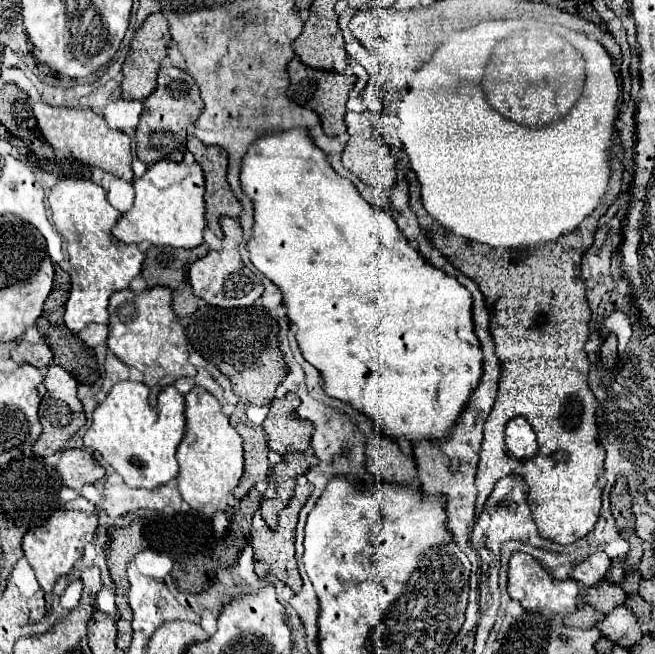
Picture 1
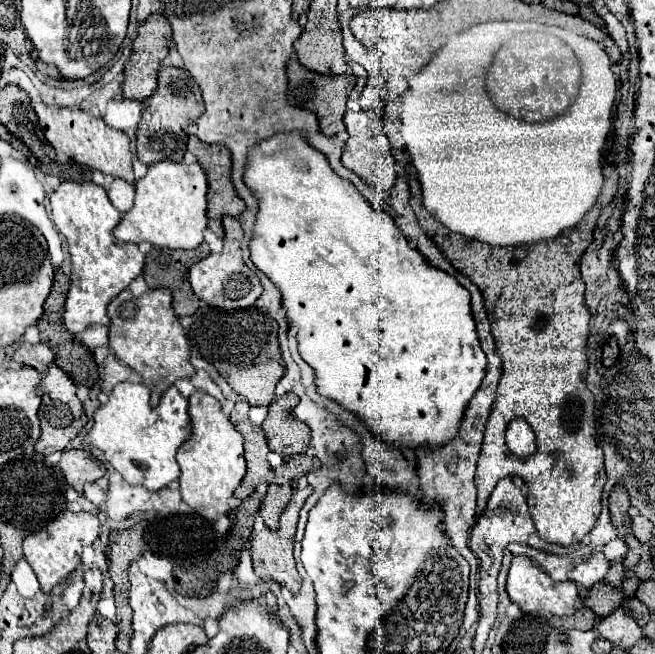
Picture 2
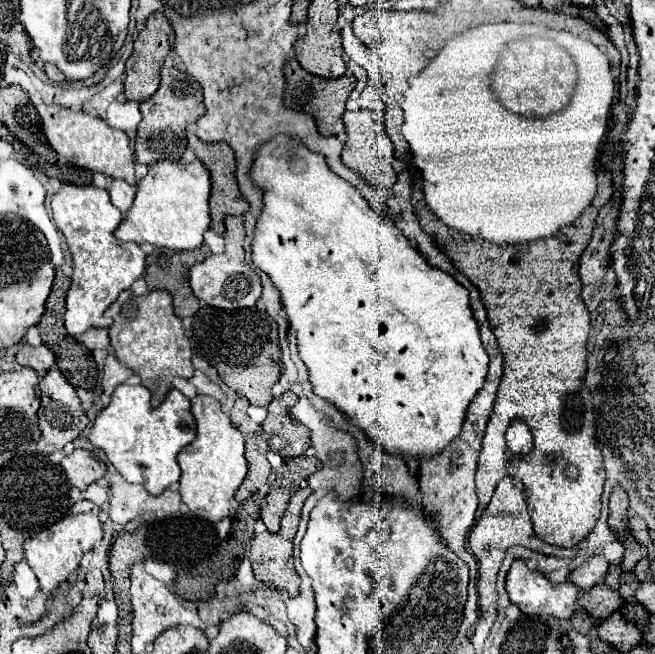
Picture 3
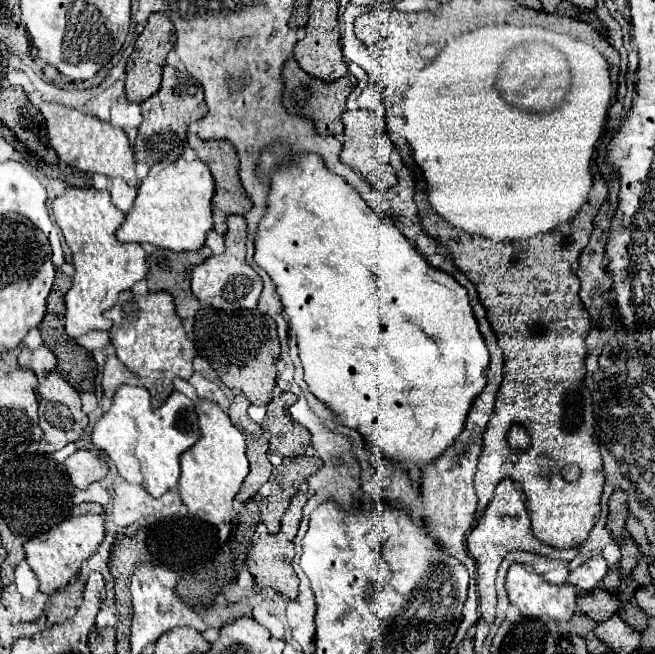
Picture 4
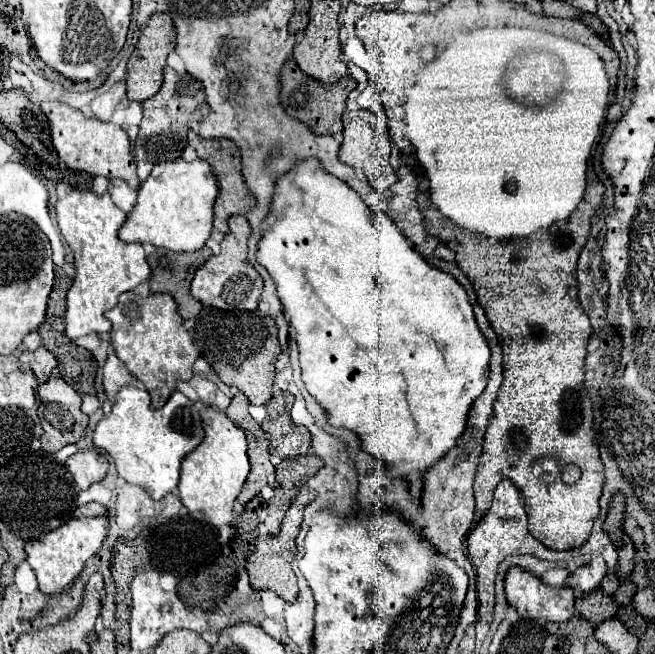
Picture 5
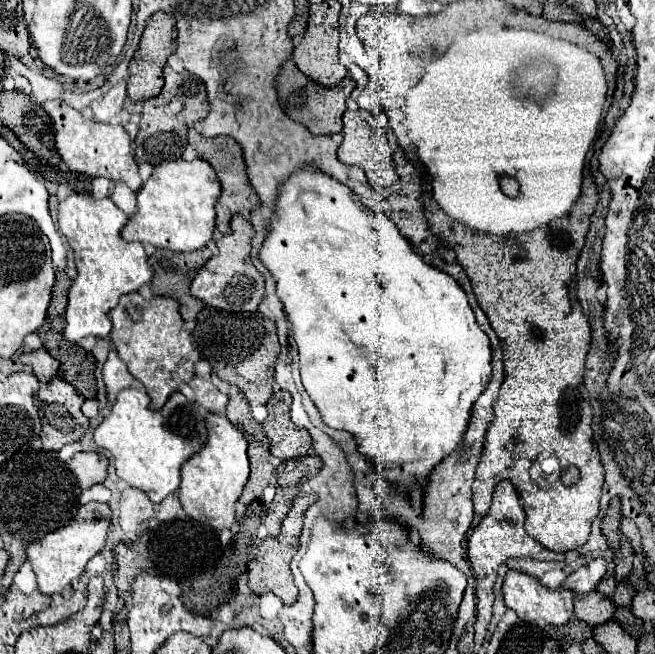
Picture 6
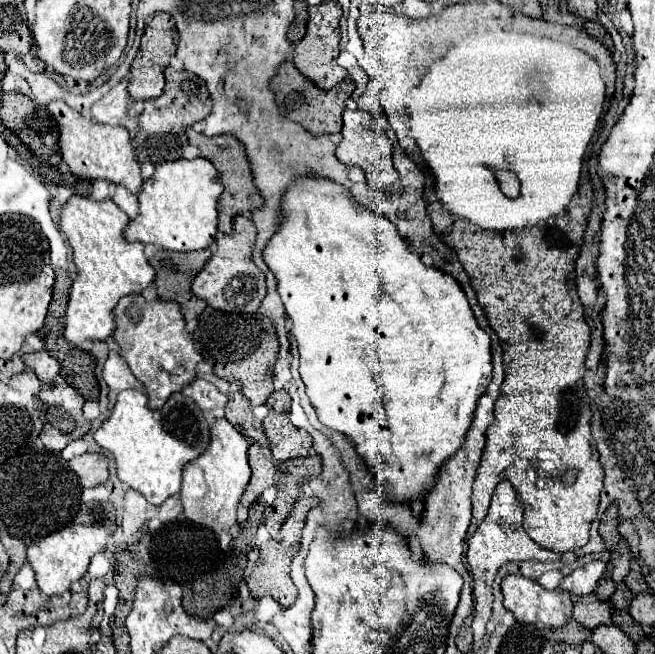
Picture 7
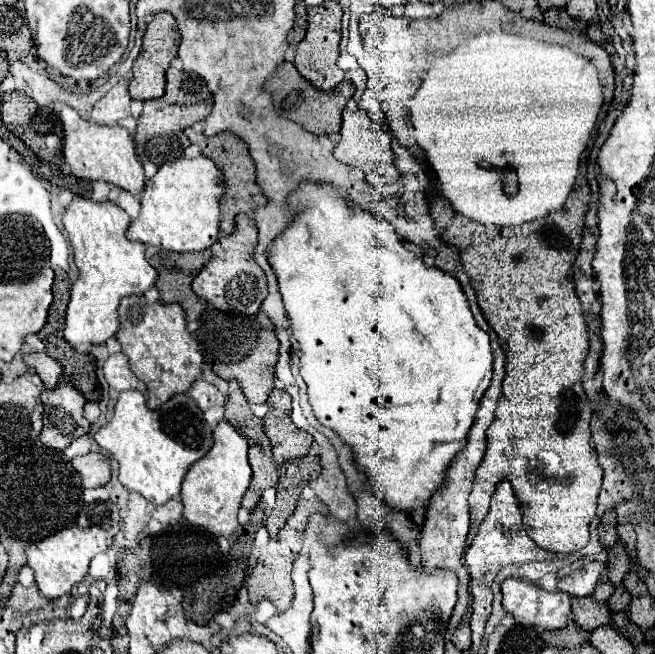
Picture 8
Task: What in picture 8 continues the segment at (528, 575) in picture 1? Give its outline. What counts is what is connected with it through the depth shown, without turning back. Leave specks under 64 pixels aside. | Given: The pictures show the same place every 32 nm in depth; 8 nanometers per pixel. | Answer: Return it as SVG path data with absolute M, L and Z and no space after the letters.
M506 578L502 582L502 606L522 626L536 627L540 634L545 630L560 630L570 620L570 596L564 592L546 592L544 588L520 578Z

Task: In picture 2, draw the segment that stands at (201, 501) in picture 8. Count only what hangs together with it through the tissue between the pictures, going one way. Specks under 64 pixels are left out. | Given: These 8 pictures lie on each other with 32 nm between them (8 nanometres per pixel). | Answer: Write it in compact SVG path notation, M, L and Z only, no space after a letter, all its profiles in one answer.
M196 392L190 396L190 418L192 418L192 438L184 442L178 450L176 458L180 464L180 494L182 500L202 518L216 520L222 514L228 514L228 500L242 482L246 474L246 460L244 460L244 438L242 434L230 424L228 416L222 412L220 402L204 392Z

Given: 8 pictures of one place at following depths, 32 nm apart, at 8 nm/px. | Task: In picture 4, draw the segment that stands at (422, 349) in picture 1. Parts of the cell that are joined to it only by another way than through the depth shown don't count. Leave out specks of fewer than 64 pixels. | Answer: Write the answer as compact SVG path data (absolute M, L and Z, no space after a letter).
M276 142L276 146L270 146L262 154L262 160L260 160L260 174L266 174L270 178L272 190L268 196L268 210L258 226L254 260L272 278L276 292L280 296L280 302L284 306L284 312L288 316L288 322L296 330L300 360L302 360L302 368L304 368L304 382L308 384L308 390L334 412L336 424L358 430L374 454L380 454L380 458L388 458L388 460L396 462L396 470L408 472L410 468L424 468L424 466L432 464L460 436L460 432L464 430L464 422L466 422L466 414L470 410L470 404L484 390L486 380L488 380L486 374L488 374L488 358L490 356L488 356L488 348L484 344L484 338L478 330L476 318L472 314L468 292L450 274L430 266L416 252L416 248L408 244L408 240L396 228L396 224L388 216L372 210L348 182L344 182L340 176L334 176L332 172L328 172L324 168L324 162L320 156L316 156L316 154L306 154L302 158L296 156L292 162L288 162L288 166L286 164L278 166L280 158L284 158L286 154L288 152L284 152L284 146L280 142Z

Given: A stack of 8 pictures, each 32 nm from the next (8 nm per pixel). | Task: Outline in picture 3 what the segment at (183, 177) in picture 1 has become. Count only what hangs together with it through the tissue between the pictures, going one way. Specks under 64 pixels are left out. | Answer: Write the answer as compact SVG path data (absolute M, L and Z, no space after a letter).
M168 160L156 162L138 182L134 206L124 214L124 222L116 228L116 238L120 242L136 244L150 242L170 250L196 250L212 222L208 208L210 188L210 172L200 160L194 160L192 164L176 164Z

